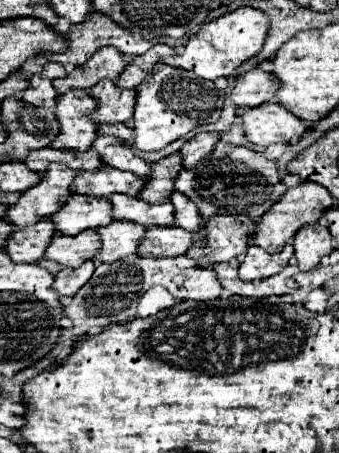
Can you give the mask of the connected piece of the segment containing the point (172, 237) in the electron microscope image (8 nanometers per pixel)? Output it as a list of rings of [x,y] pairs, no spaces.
[[[153,226],[145,232],[145,238],[139,246],[139,254],[155,258],[175,258],[183,256],[195,244],[205,244],[205,234],[187,232],[177,226],[175,228]]]

